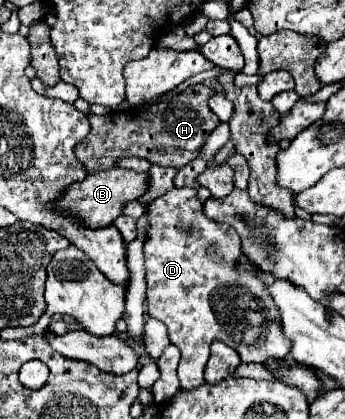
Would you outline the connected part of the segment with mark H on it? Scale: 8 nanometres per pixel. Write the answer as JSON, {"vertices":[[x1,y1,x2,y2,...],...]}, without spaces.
{"vertices":[[197,83,189,85,167,101,151,103,143,109,131,107,129,111,115,111,107,117,89,115,91,133,75,147,75,155,89,173,111,169,123,157,141,157,155,165,179,169,199,155,207,137,221,123,209,107,211,95,217,93,211,87]]}

